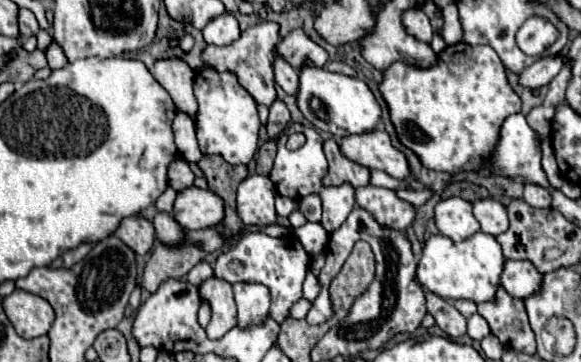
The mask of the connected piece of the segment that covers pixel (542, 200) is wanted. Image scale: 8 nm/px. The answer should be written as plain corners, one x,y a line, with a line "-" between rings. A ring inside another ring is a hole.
527,183
525,185
525,195
523,199
531,205
531,207
551,207
551,193
545,187
539,187
535,183

